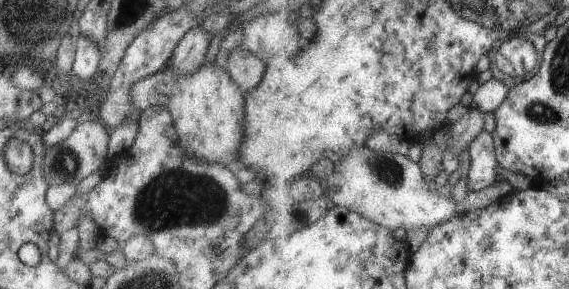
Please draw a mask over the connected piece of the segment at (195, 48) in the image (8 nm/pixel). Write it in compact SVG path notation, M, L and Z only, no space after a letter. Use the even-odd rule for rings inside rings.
M202 25L188 29L174 46L168 66L180 70L183 74L197 70L204 62L211 33Z

